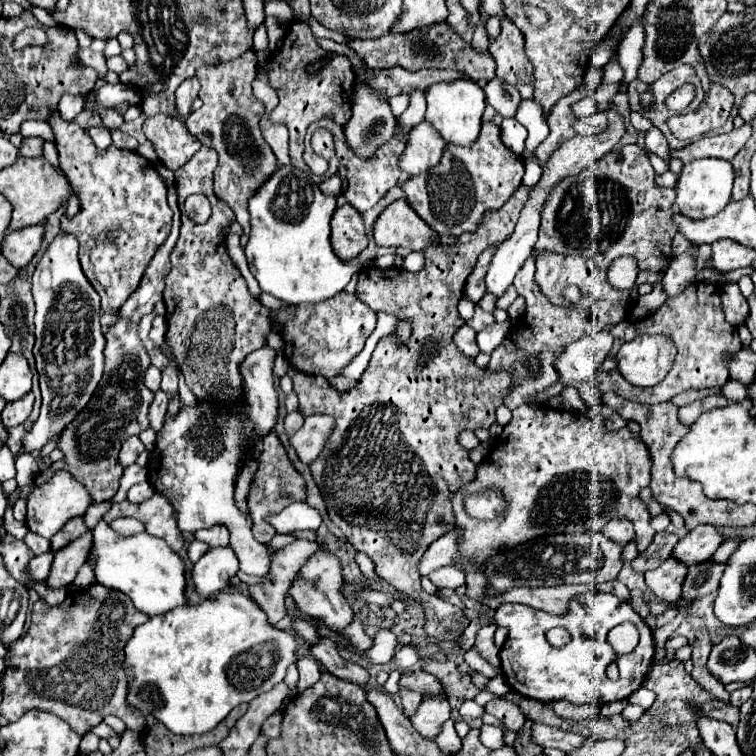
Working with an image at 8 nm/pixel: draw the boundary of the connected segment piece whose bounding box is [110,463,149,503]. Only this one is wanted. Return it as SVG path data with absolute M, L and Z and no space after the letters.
M133 464L128 466L123 473L120 481L120 487L117 494L110 499L112 503L121 502L126 499L126 494L134 484L147 482L149 480L149 472L139 465Z

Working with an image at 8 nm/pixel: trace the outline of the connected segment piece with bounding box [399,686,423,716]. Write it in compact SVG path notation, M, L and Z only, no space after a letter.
M401 686L399 688L399 696L401 696L401 702L403 702L403 712L405 712L405 716L409 716L409 714L413 714L413 710L417 708L417 704L421 702L421 694L419 692L415 692L415 690L407 690L407 686Z

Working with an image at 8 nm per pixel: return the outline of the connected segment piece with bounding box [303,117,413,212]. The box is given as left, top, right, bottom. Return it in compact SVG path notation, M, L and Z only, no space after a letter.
M324 117L308 127L304 139L305 149L303 158L313 174L316 174L316 155L312 150L311 136L319 127L331 130L333 136L335 136L335 148L337 148L337 158L339 158L339 174L341 174L341 180L343 180L343 190L341 190L343 196L345 196L347 202L349 202L351 206L355 206L359 212L369 210L369 208L371 208L373 204L377 204L379 198L385 196L385 192L397 182L397 178L399 178L399 168L397 168L395 162L397 162L397 158L399 158L405 150L407 142L409 142L409 134L411 134L413 128L403 128L403 124L401 124L399 118L397 118L393 138L387 140L383 146L379 146L379 150L375 150L375 154L373 154L371 158L359 158L359 156L347 146L347 140L345 140L345 134L343 134L345 126L339 126L339 124L335 124L331 118Z

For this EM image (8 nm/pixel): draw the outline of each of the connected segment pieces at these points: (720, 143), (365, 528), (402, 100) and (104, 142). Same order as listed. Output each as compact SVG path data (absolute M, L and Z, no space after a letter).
M743 124L741 128L733 128L727 134L715 134L715 136L703 136L697 142L673 150L671 156L687 162L693 162L697 158L723 158L733 160L733 156L745 146L745 142L751 138L751 124Z
M521 184L521 192L515 192L499 210L489 210L477 230L471 234L461 234L453 246L427 246L427 252L421 252L425 256L425 266L419 272L409 272L405 268L381 270L377 266L359 272L355 296L373 310L383 310L407 320L411 324L411 336L405 344L401 344L395 336L381 338L367 370L353 388L337 392L325 378L309 378L309 374L297 372L293 366L287 370L299 398L299 412L305 418L311 414L329 414L337 422L331 440L311 464L311 474L321 490L331 522L341 528L347 542L357 552L365 552L375 562L375 570L385 582L423 608L425 634L437 640L457 640L469 620L461 608L445 602L439 596L429 596L423 592L417 562L431 542L453 528L451 496L461 484L475 478L475 464L469 460L469 452L459 446L457 434L461 430L489 428L495 422L497 406L501 406L503 396L511 386L507 374L491 374L477 368L473 360L465 358L453 344L453 334L465 324L465 320L459 318L457 304L463 298L463 286L475 268L479 254L487 246L503 242L513 234L515 222L519 220L531 190L533 188Z
M399 94L399 96L393 96L391 98L391 108L393 108L393 114L395 116L401 116L409 106L409 96L407 94Z
M91 128L89 130L89 136L93 138L93 142L95 142L95 146L99 148L99 150L107 150L107 146L111 146L113 144L113 140L111 140L111 132L107 130L107 128Z

